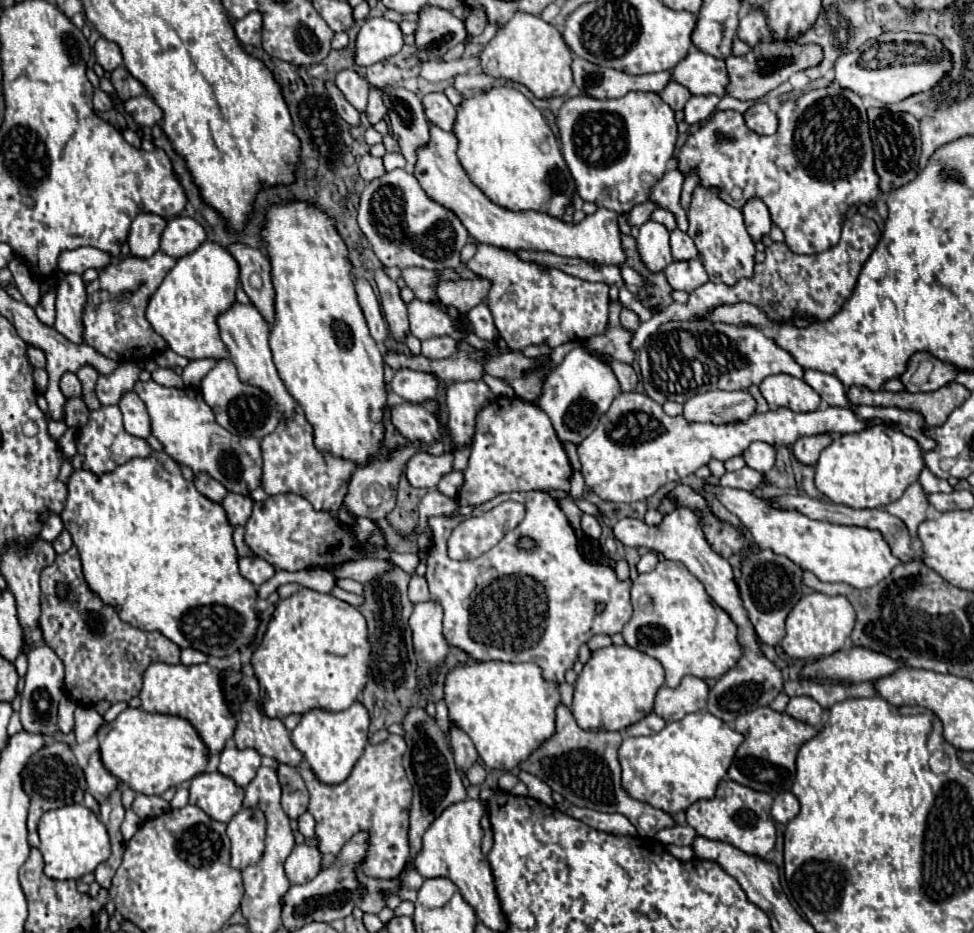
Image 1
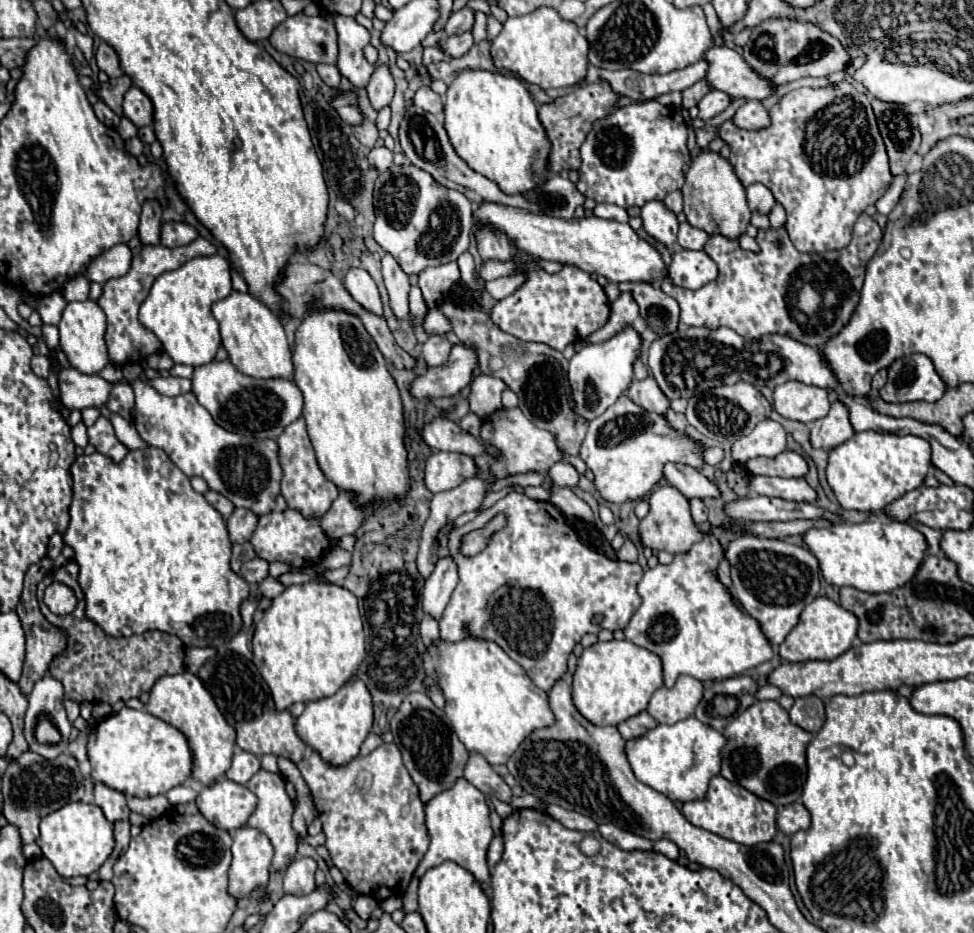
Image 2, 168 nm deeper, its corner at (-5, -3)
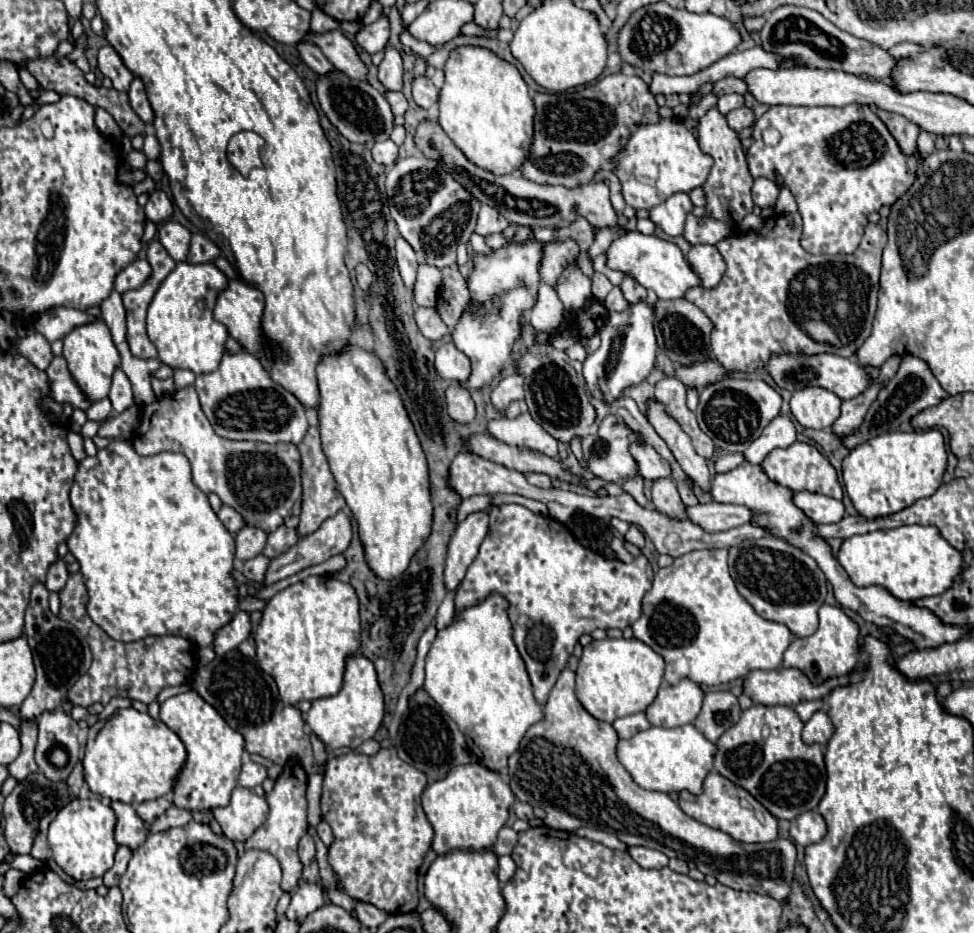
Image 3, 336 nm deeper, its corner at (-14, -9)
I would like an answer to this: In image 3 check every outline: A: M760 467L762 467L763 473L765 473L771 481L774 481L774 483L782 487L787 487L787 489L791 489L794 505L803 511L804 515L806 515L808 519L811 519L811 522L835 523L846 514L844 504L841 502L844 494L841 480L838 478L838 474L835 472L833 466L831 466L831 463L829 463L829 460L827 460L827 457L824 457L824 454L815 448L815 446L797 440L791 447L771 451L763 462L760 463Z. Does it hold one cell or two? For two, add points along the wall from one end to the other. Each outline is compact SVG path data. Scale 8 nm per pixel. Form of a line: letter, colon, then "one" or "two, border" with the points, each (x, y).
A: two, border (792, 492), (805, 489), (822, 492), (840, 500)

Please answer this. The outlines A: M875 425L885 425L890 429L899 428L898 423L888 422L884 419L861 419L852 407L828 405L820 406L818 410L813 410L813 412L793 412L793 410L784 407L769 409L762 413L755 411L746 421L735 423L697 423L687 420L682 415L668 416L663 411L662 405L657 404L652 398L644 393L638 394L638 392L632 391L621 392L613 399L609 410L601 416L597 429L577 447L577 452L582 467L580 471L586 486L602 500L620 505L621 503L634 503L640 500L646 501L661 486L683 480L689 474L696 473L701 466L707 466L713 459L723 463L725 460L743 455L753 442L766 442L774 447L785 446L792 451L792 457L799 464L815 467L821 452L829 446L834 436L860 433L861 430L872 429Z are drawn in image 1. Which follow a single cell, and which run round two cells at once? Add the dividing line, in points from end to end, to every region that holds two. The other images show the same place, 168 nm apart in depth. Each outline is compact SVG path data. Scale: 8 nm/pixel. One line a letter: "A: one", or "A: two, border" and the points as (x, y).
A: two, border (834, 435), (829, 433), (805, 435), (791, 449)

